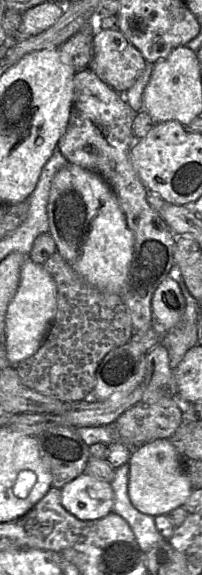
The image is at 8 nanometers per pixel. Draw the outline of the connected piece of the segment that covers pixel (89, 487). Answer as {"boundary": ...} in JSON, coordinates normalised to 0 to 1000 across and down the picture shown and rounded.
{"boundary":[[[406,823],[302,849],[302,875],[396,904],[500,903],[559,890],[569,863],[550,840]]]}

